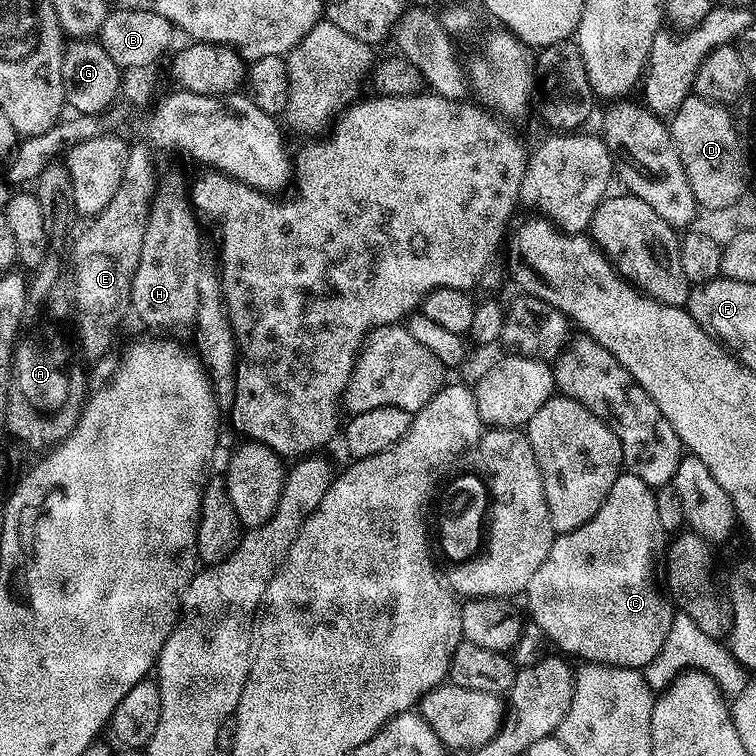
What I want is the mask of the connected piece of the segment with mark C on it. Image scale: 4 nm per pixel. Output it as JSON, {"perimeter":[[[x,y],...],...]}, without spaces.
{"perimeter":[[[621,471],[620,477],[614,482],[614,486],[610,486],[608,501],[604,503],[602,510],[598,510],[598,514],[590,522],[586,522],[586,526],[578,526],[578,530],[559,533],[553,539],[550,554],[546,554],[546,562],[542,562],[542,566],[538,566],[534,578],[530,578],[526,589],[528,612],[532,615],[529,616],[531,623],[537,624],[544,631],[545,637],[551,643],[553,640],[561,648],[557,648],[561,653],[567,654],[569,657],[577,656],[580,662],[643,670],[654,658],[654,654],[658,654],[658,650],[662,650],[662,642],[666,642],[666,634],[670,634],[670,622],[674,615],[674,608],[669,597],[662,591],[661,585],[660,588],[656,585],[658,557],[665,551],[665,548],[666,534],[662,530],[662,522],[658,522],[658,502],[653,485],[642,482],[642,478],[638,478],[633,472]]]}

